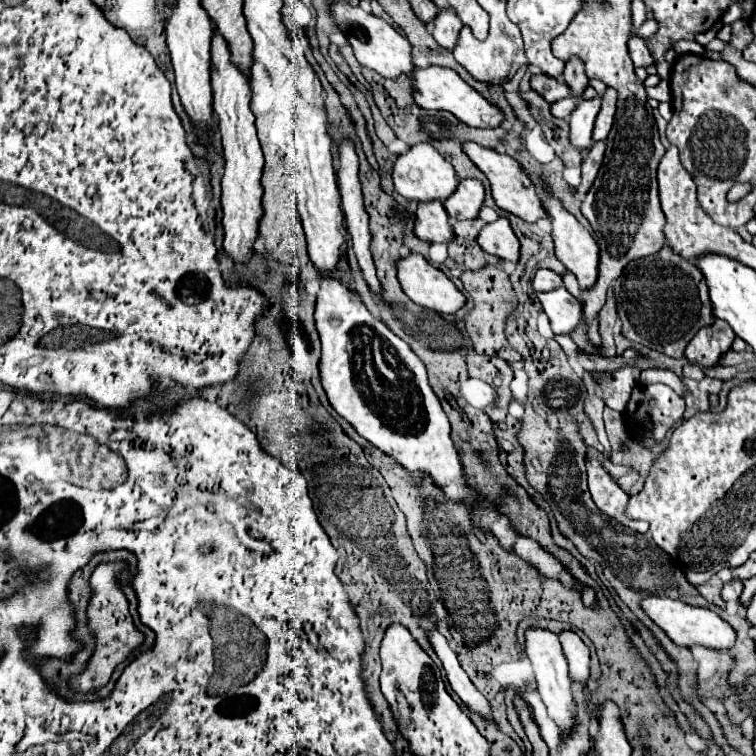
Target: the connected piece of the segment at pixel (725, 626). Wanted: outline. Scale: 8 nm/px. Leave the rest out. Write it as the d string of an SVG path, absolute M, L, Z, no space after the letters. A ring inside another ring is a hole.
M649 595L641 601L641 609L649 615L649 619L659 625L667 637L681 647L691 647L691 645L701 645L701 647L709 647L709 649L731 649L735 643L735 631L731 629L731 625L727 621L723 621L715 611L711 609L703 609L703 607L691 607L683 601L675 601L669 597L657 597L657 595Z

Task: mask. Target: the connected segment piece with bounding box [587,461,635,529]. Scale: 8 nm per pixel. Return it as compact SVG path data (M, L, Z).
M589 461L587 473L589 473L589 491L591 491L595 505L609 517L613 517L619 523L623 523L625 527L633 529L635 521L625 517L625 507L627 507L629 495L625 495L621 491L621 487L615 483L613 477L609 477L609 473L601 467L601 463Z

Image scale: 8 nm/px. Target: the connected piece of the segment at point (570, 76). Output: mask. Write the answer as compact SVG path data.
M569 61L563 71L563 81L571 89L571 95L581 97L583 91L587 89L587 75L583 73L583 63L581 61Z

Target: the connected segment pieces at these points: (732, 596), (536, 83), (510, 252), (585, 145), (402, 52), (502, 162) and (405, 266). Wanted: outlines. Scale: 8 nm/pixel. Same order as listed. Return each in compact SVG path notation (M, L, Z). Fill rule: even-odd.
M729 581L723 587L721 597L723 597L723 601L737 601L739 595L741 595L741 591L743 591L743 583L741 581Z
M543 73L531 77L531 89L537 91L547 103L555 103L559 99L569 97L569 89L563 83L551 77L543 77Z
M499 217L497 221L485 225L477 235L477 243L485 253L495 255L503 261L511 261L511 263L519 261L519 239L515 237L505 217Z
M599 97L581 101L569 117L569 141L579 151L589 151L593 145L591 131L593 131L595 117L599 113L599 105L601 105Z
M331 1L329 9L331 9L331 17L333 17L335 25L347 35L347 39L353 47L353 53L363 67L369 67L383 77L399 77L399 73L409 75L413 71L411 45L389 23L385 23L383 19L379 19L371 13L365 13L359 7L351 7L345 1Z
M463 143L463 153L467 153L467 157L471 157L471 161L485 173L485 177L489 179L491 183L491 195L497 203L499 209L503 211L509 211L517 217L521 217L523 221L527 223L535 223L537 219L547 219L547 213L543 209L543 203L541 203L541 197L539 193L535 191L535 185L529 181L529 177L521 171L519 163L515 159L511 159L509 155L505 153L499 153L495 149L489 149L489 147L481 147L477 143Z
M419 253L397 261L397 279L411 301L435 313L457 313L465 305L465 297L453 281Z

